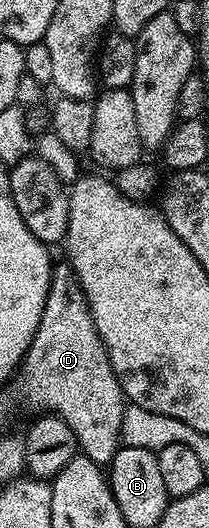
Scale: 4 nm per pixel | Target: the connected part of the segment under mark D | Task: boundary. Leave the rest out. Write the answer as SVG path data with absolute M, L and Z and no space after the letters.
M54 263L47 302L43 306L43 318L39 318L33 345L27 350L19 372L20 375L25 375L21 380L21 392L31 407L38 408L36 411L41 414L61 416L63 422L71 426L77 439L78 449L89 456L91 462L102 466L112 463L113 456L119 447L120 426L127 401L111 370L111 362L99 338L99 330L95 330L89 303L83 294L83 286L68 263Z

